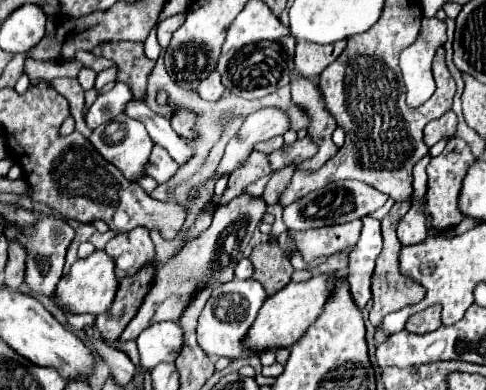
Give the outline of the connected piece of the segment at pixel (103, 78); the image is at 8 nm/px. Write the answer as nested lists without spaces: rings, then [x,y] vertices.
[[[114,65],[114,67],[108,67],[108,69],[104,69],[104,71],[100,71],[98,73],[98,77],[96,77],[96,89],[100,91],[106,83],[110,83],[110,81],[116,81],[116,73],[118,73],[118,67]]]

